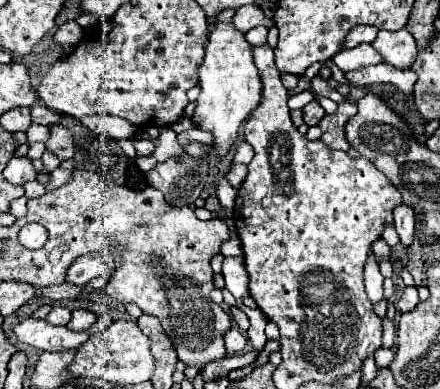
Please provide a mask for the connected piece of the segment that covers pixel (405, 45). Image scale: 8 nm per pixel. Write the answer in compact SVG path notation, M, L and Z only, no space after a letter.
M406 28L396 32L380 30L378 38L374 40L374 48L386 64L392 64L396 68L412 68L418 54L416 40Z

